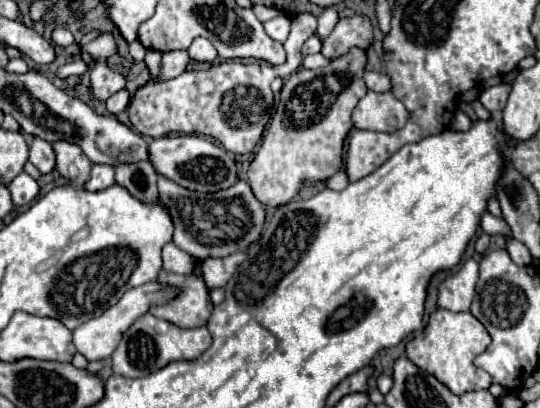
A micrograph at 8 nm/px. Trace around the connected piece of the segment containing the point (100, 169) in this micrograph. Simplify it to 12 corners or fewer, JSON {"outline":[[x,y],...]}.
{"outline":[[93,165],[87,191],[101,191],[115,183],[111,165]]}

